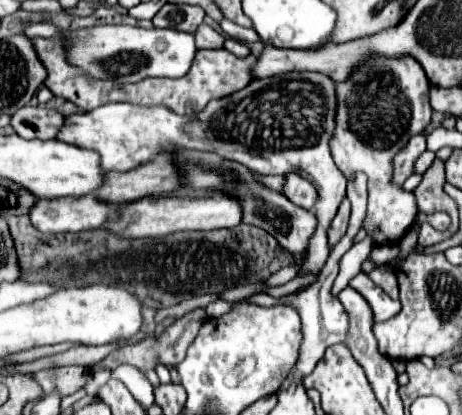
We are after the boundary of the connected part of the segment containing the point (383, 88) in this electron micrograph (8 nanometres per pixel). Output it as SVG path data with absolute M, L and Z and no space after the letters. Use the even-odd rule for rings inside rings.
M411 56L401 58L373 58L365 62L363 66L357 66L353 74L345 82L335 84L335 96L337 96L337 112L335 112L335 130L333 138L329 142L331 156L335 164L343 170L347 178L351 178L355 172L365 172L369 178L369 206L367 206L367 218L363 222L363 228L367 234L373 236L377 244L397 244L409 226L413 224L417 216L417 206L413 202L413 192L405 192L401 186L391 182L391 160L405 142L413 134L419 134L425 130L425 126L431 120L431 106L427 98L429 80L425 76L425 70L421 64Z

